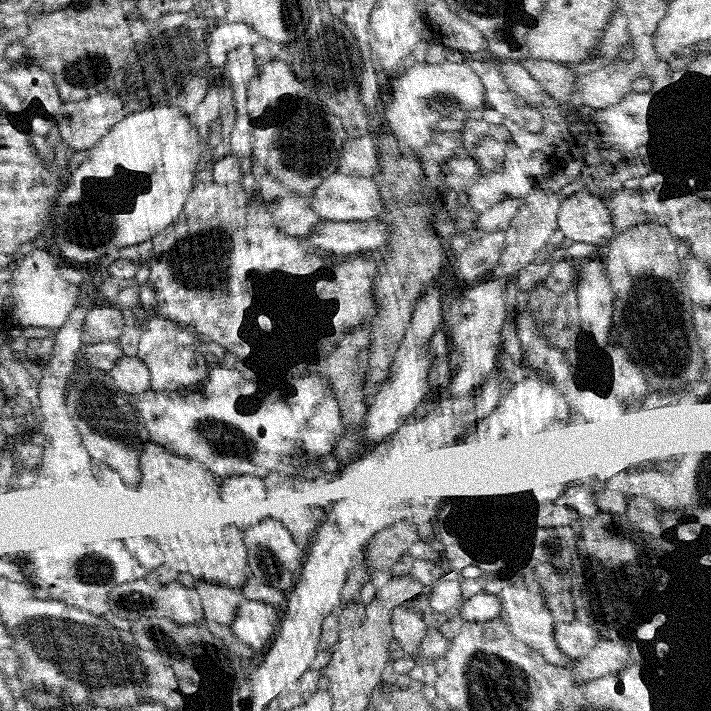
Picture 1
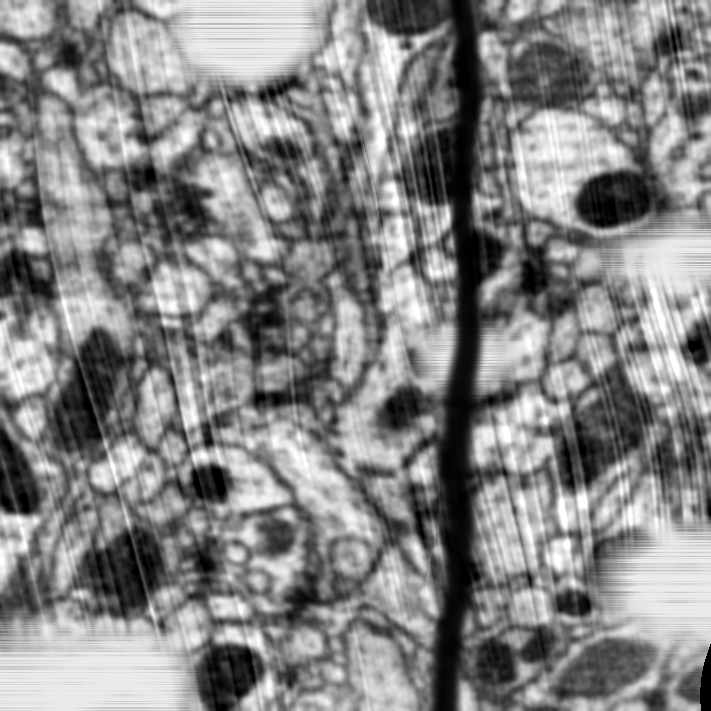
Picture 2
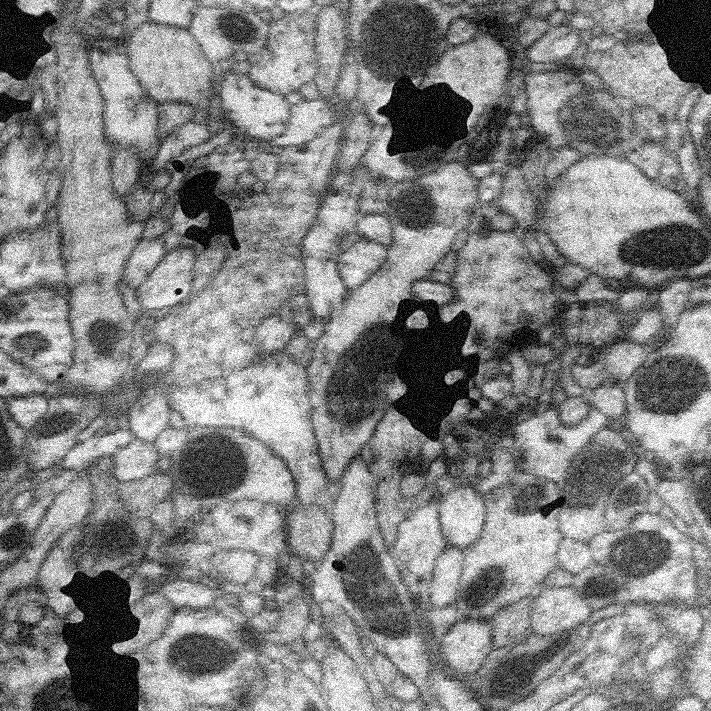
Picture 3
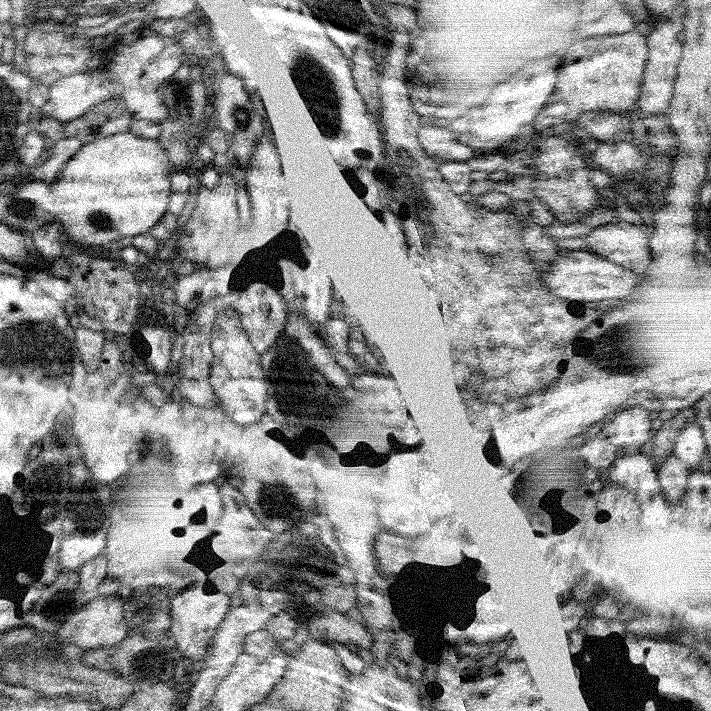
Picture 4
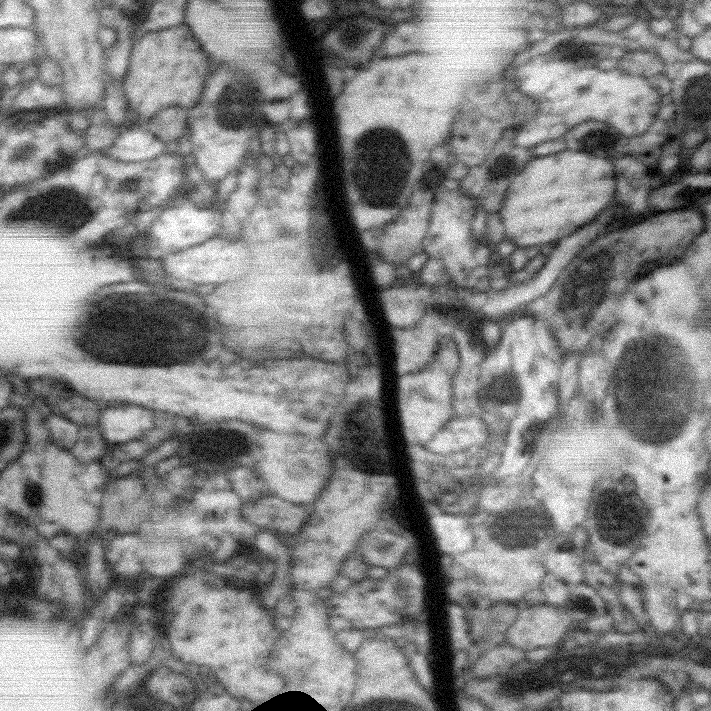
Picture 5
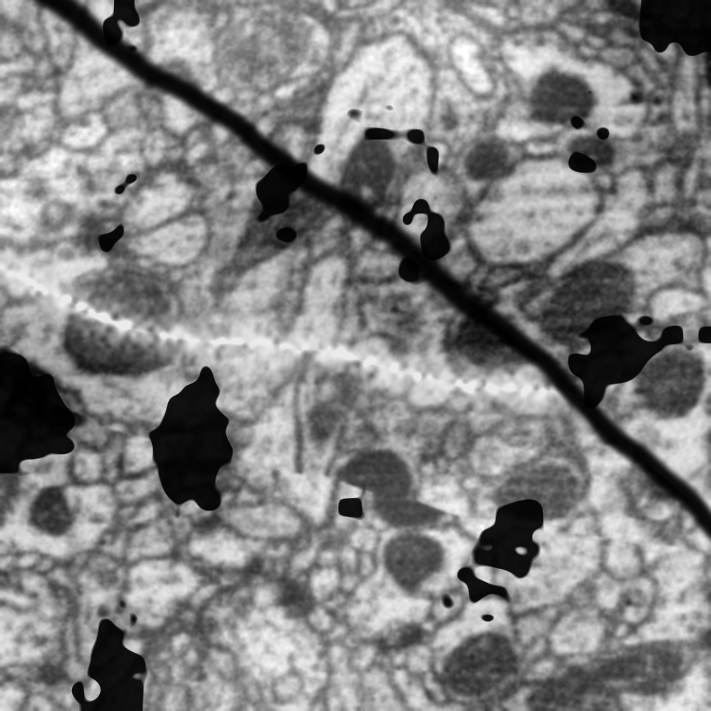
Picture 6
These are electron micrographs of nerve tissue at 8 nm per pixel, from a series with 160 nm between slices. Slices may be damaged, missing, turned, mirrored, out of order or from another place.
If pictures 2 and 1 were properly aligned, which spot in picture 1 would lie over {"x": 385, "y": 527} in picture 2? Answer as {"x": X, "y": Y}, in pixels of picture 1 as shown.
{"x": 377, "y": 502}

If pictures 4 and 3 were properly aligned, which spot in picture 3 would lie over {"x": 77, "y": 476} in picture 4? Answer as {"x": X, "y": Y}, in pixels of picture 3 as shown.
{"x": 595, "y": 481}

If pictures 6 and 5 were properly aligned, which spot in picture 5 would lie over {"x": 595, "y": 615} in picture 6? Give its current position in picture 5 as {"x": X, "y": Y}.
{"x": 543, "y": 618}

